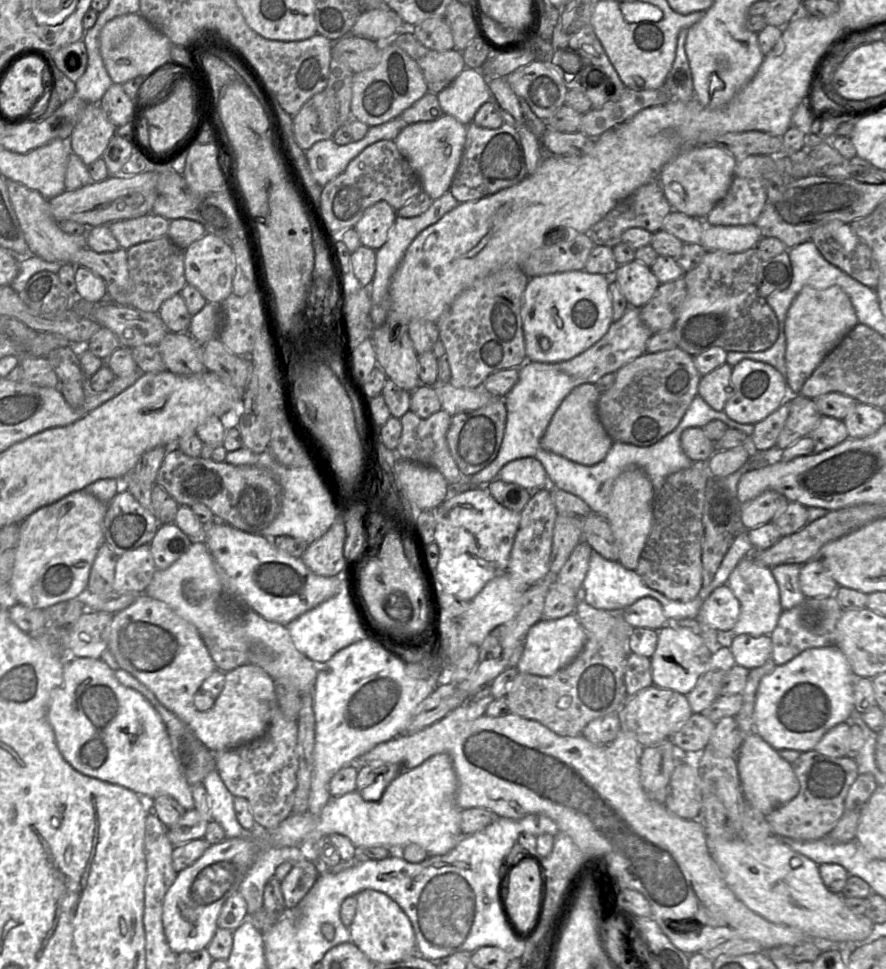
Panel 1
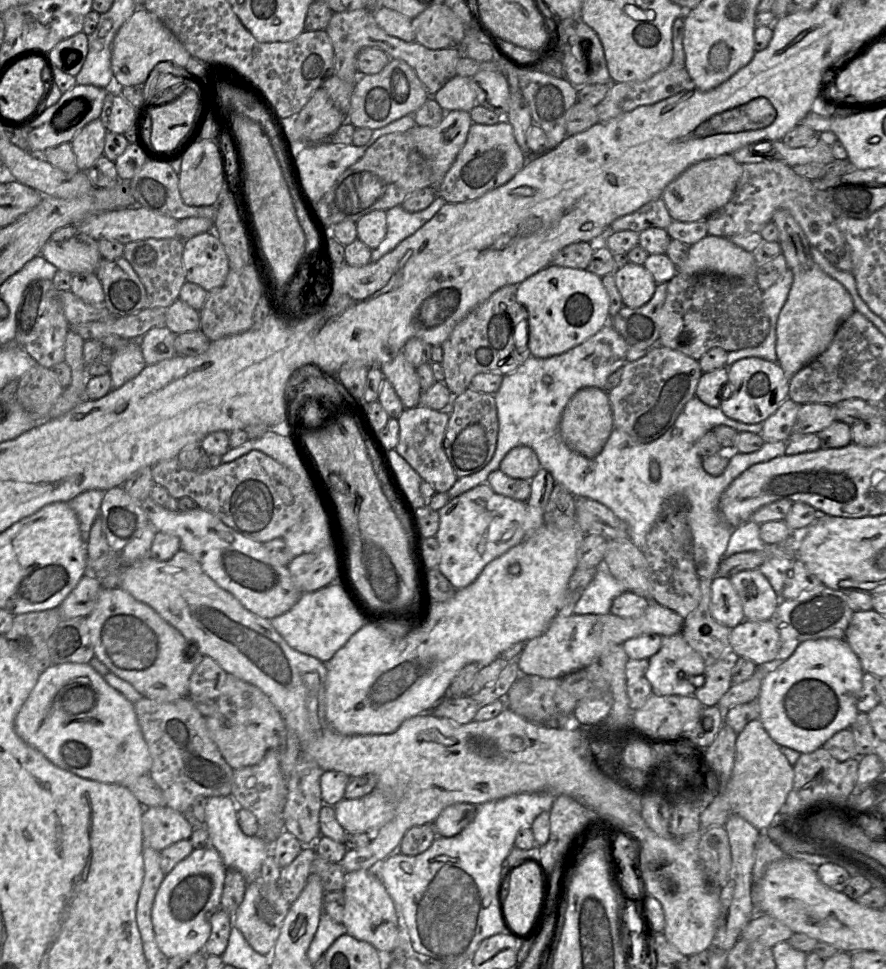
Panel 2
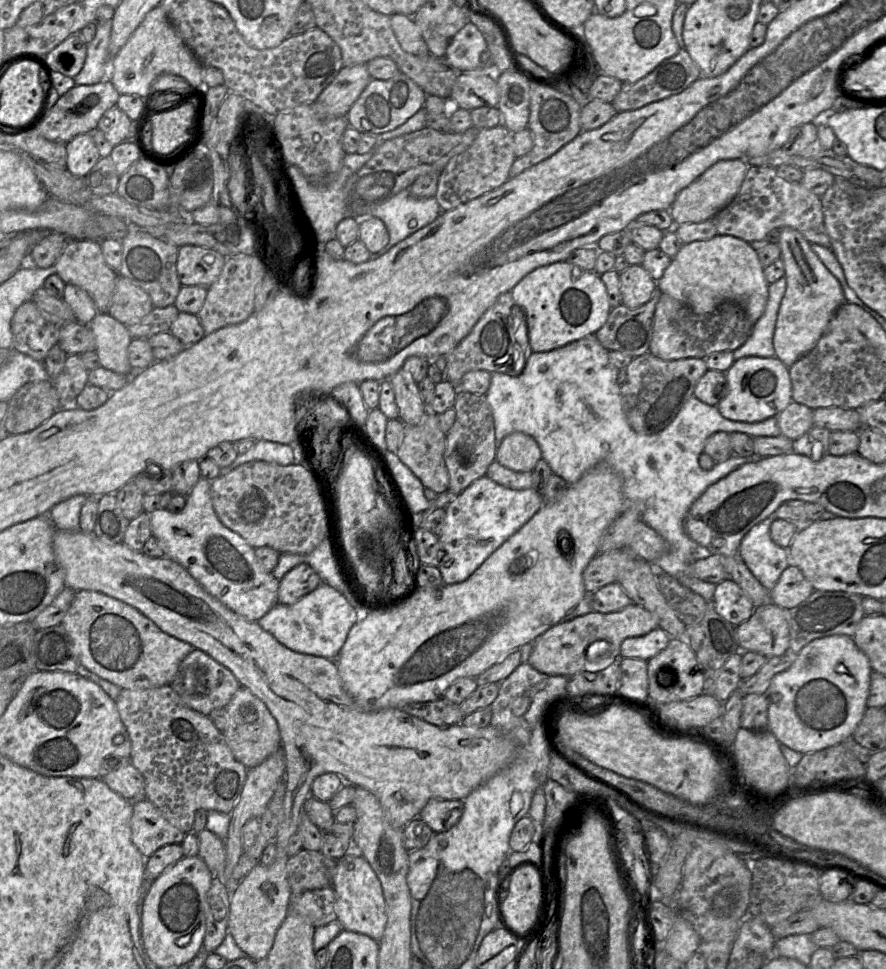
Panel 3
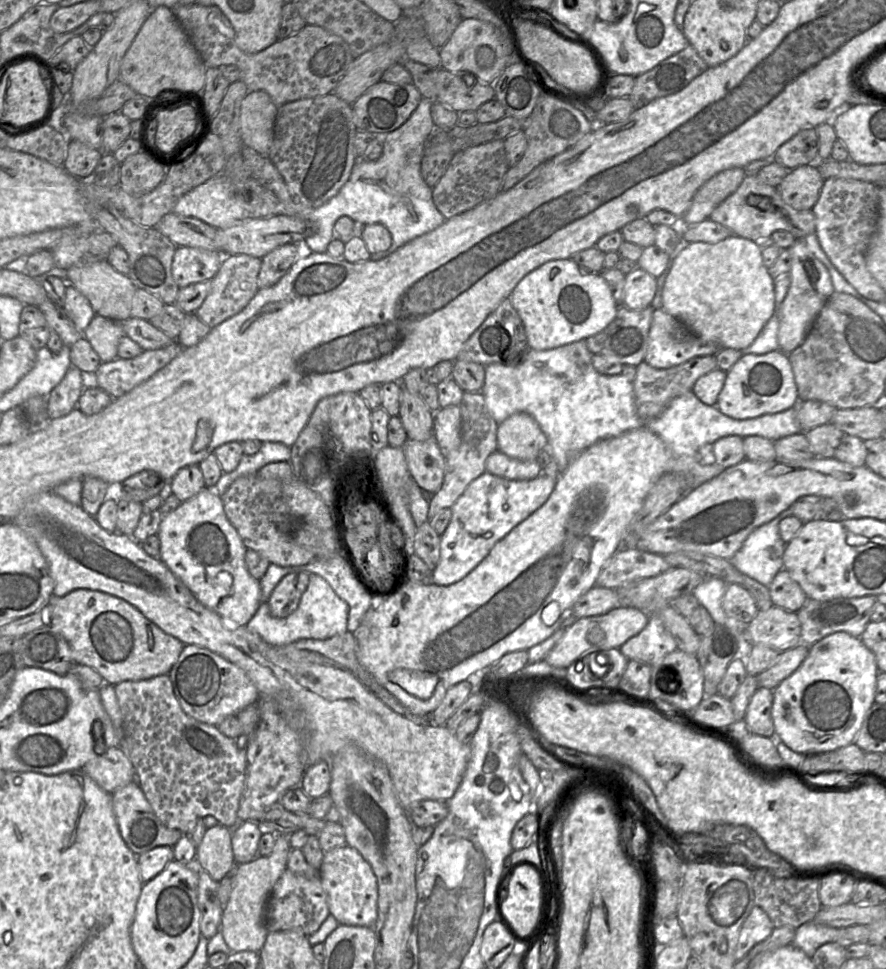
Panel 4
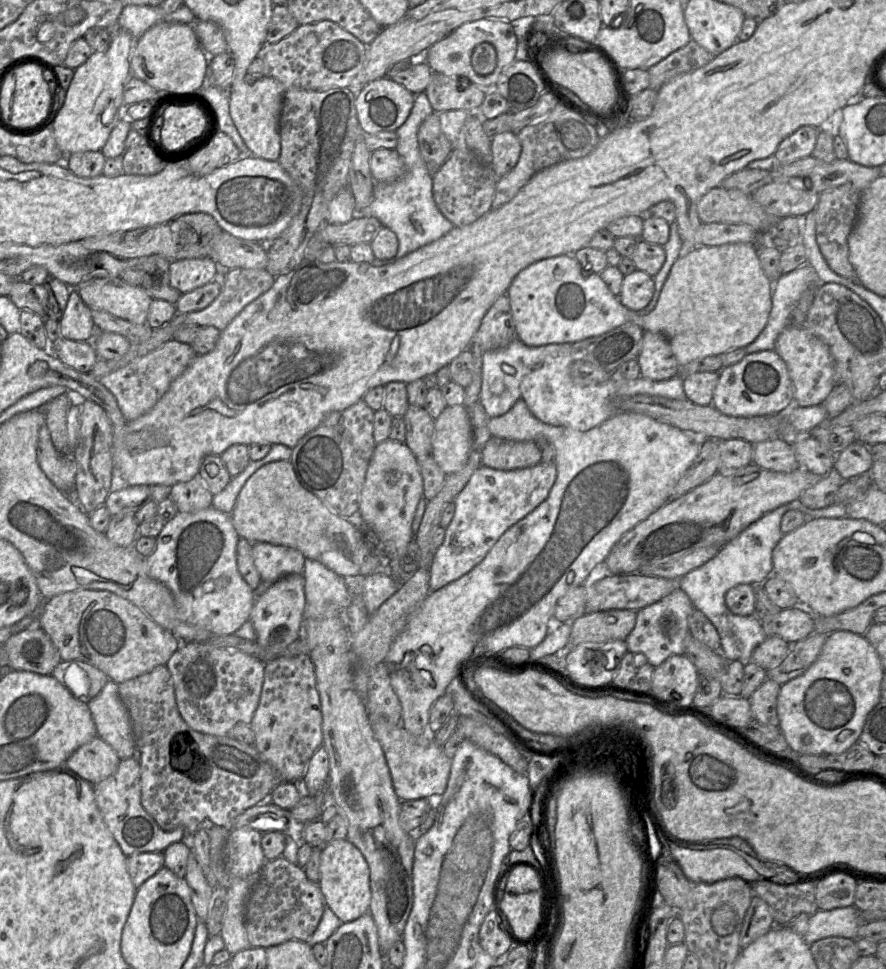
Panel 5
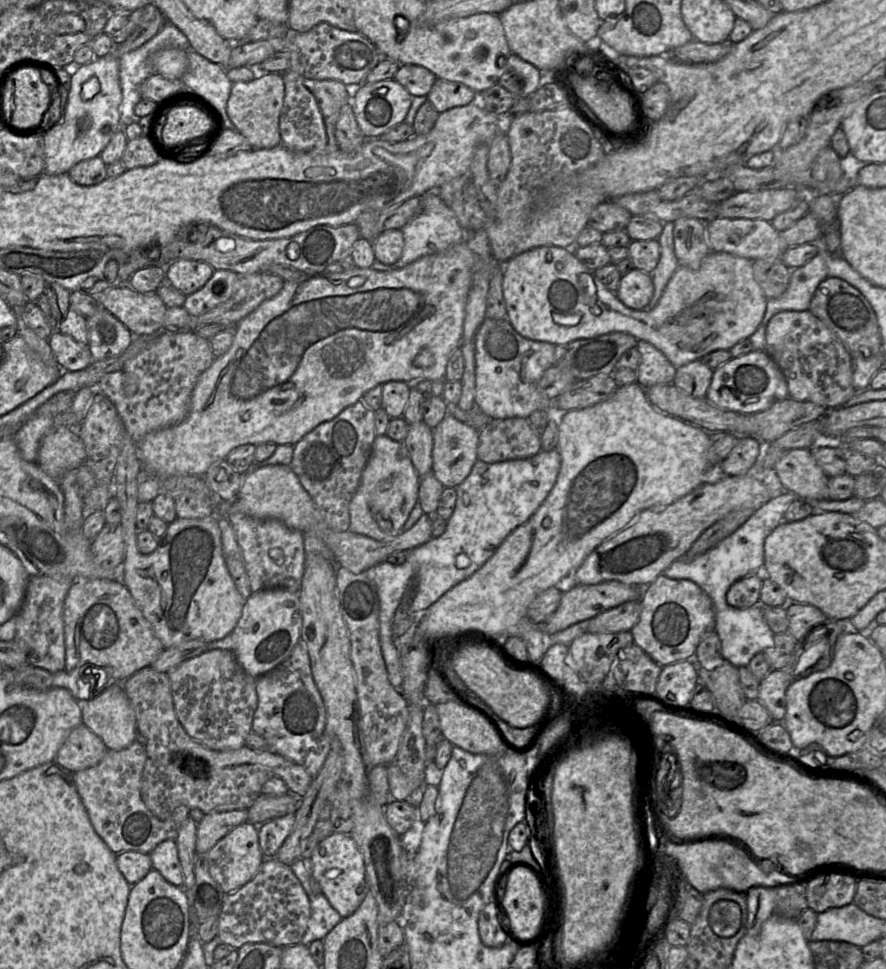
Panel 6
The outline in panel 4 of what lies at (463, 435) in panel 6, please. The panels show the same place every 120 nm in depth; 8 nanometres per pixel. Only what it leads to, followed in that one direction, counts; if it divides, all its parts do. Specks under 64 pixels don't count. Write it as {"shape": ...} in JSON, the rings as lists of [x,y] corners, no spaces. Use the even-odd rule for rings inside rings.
{"shape":[[[459,405],[440,408],[434,414],[433,436],[446,457],[461,442],[461,412]]]}

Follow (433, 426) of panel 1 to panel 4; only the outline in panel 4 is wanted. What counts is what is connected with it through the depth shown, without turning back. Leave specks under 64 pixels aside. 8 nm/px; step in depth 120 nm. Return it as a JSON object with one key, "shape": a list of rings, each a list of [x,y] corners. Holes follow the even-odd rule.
{"shape":[[[434,436],[425,441],[407,439],[401,448],[415,482],[422,490],[436,493],[443,484],[446,462]]]}

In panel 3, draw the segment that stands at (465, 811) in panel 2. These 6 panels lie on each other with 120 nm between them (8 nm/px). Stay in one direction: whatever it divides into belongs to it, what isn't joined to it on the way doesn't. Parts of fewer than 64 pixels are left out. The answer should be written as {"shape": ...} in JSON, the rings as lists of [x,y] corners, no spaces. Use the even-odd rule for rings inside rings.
{"shape":[[[431,799],[421,810],[418,818],[423,820],[434,833],[445,832],[461,818],[463,800]]]}

